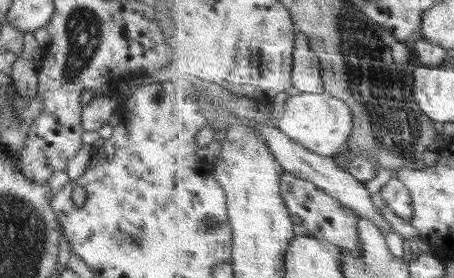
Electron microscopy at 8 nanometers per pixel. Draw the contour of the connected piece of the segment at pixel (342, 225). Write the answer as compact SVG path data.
M286 170L281 177L281 191L295 225L302 225L318 239L326 239L326 242L347 250L354 258L360 258L363 255L363 241L360 240L359 229L363 217L358 212L329 195L316 183L302 179Z

